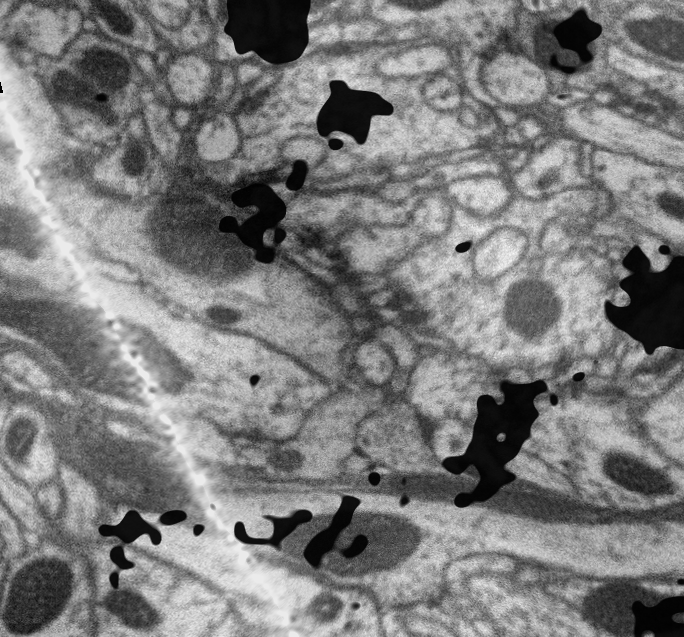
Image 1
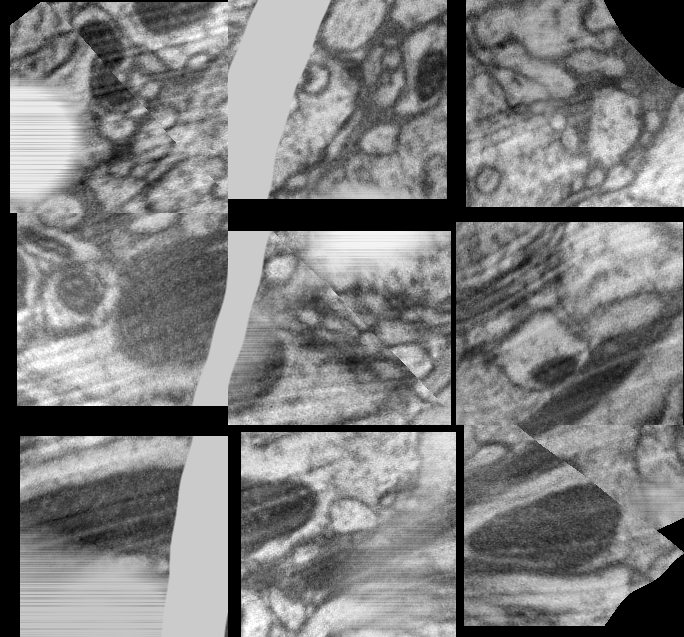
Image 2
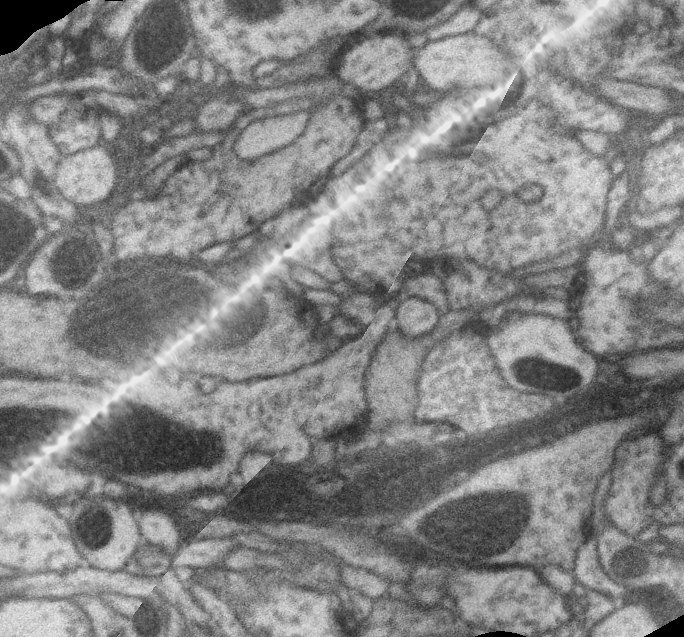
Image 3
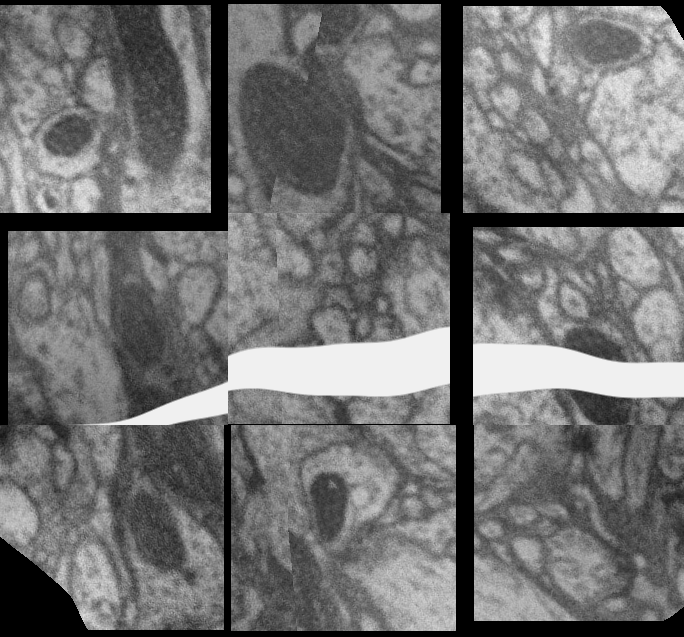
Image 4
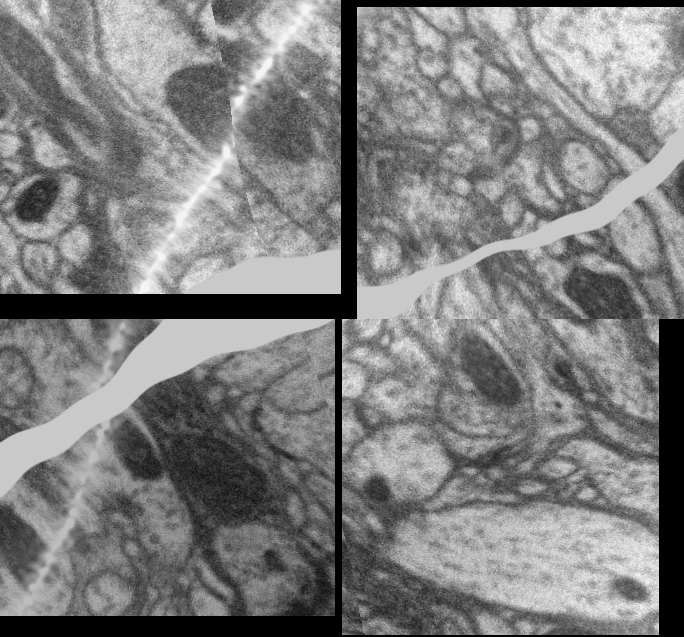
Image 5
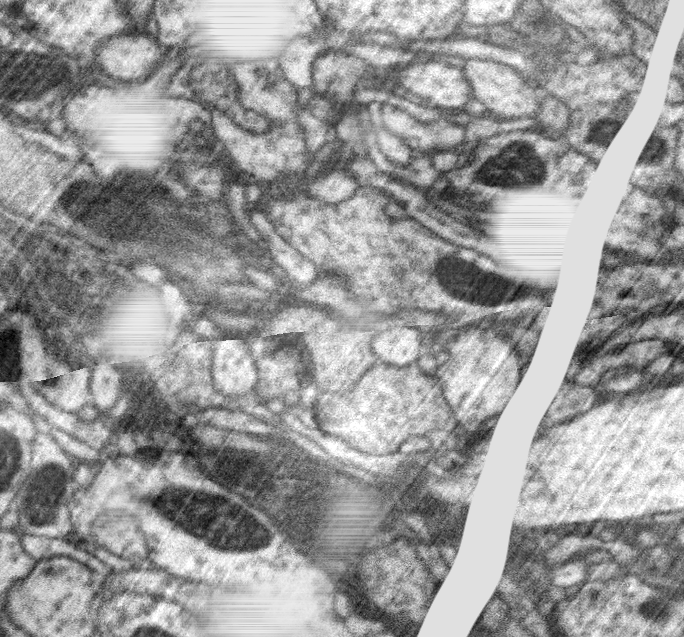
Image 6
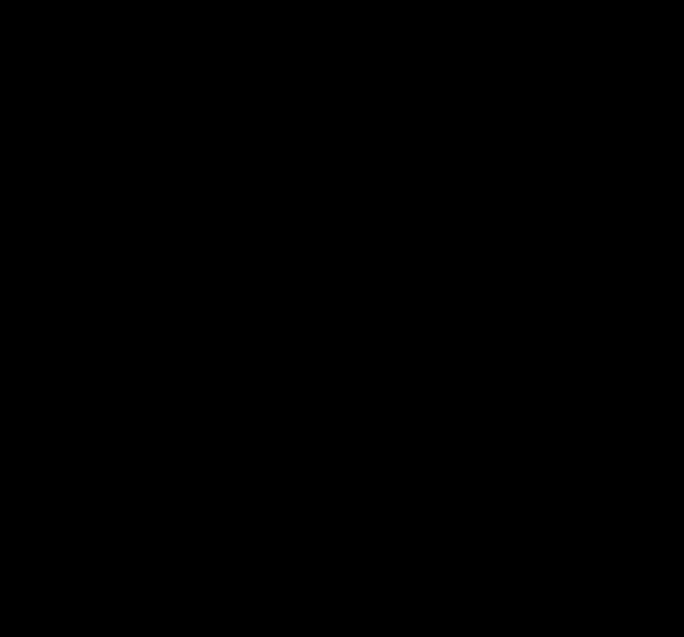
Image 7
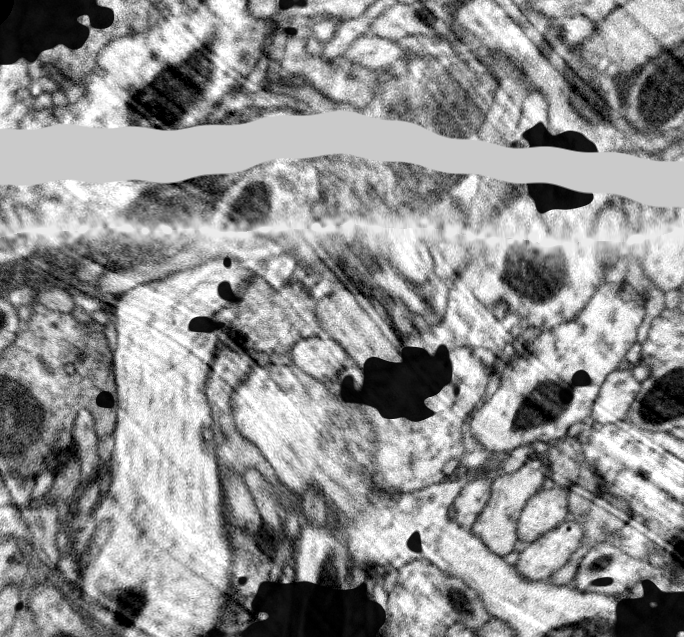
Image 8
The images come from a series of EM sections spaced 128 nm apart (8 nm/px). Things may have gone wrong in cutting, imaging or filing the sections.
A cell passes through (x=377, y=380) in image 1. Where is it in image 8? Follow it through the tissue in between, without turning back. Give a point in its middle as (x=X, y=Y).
(x=317, y=357)

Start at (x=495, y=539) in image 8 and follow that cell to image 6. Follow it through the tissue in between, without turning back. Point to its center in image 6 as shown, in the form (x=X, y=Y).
(x=421, y=137)

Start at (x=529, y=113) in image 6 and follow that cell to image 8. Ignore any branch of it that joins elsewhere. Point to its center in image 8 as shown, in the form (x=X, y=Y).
(x=548, y=552)

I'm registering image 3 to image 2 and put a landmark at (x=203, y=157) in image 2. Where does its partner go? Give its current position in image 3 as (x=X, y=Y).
(x=235, y=184)

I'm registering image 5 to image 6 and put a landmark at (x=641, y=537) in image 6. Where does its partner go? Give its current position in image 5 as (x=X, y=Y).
(x=457, y=620)

